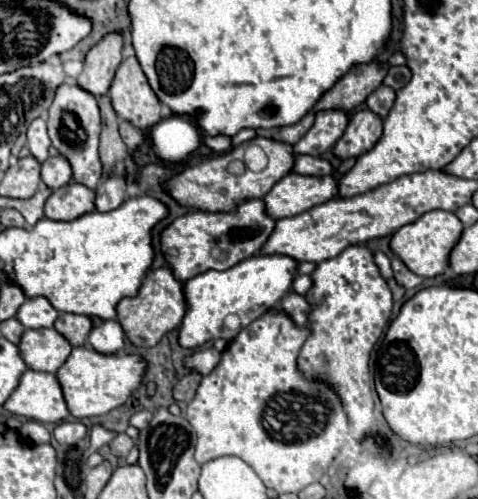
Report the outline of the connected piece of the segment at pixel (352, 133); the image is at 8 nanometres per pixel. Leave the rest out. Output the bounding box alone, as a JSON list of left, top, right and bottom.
[333,109,383,159]

